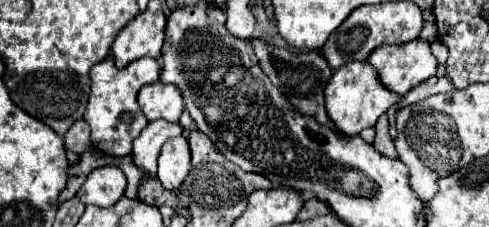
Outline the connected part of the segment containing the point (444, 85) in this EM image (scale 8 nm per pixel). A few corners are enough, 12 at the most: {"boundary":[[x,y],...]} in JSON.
{"boundary":[[431,77],[413,87],[397,103],[413,105],[435,93],[447,93],[453,83],[447,77]]}

